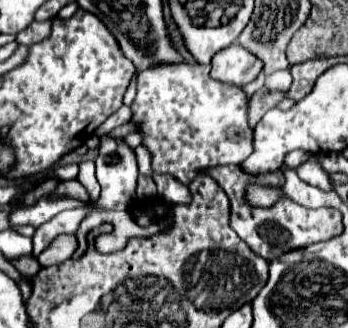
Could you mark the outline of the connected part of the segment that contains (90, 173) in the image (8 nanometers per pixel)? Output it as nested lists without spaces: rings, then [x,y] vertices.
[[[83,161],[79,164],[77,179],[89,192],[90,199],[98,199],[101,187],[95,176],[95,164],[93,161]]]

